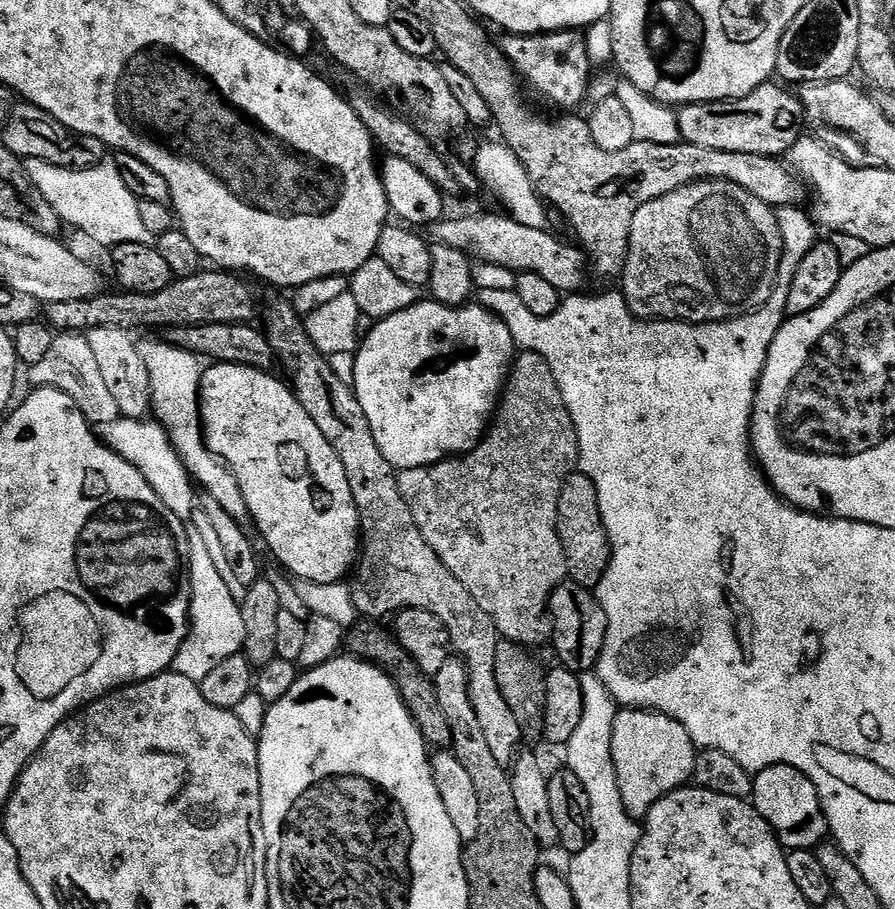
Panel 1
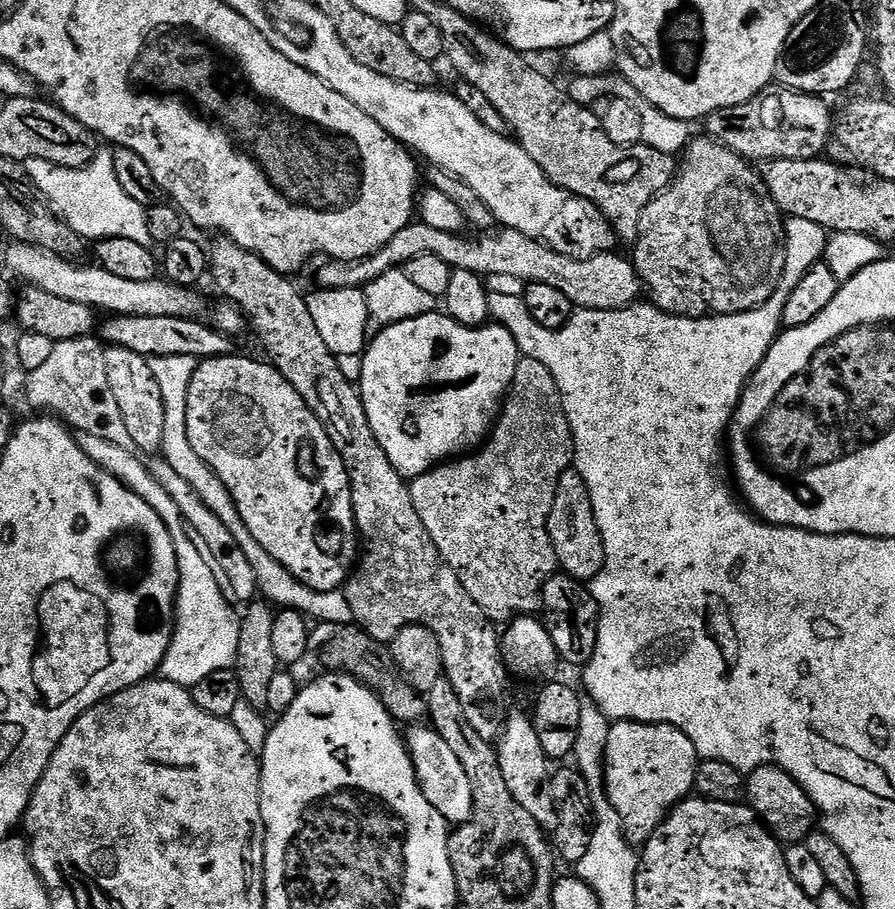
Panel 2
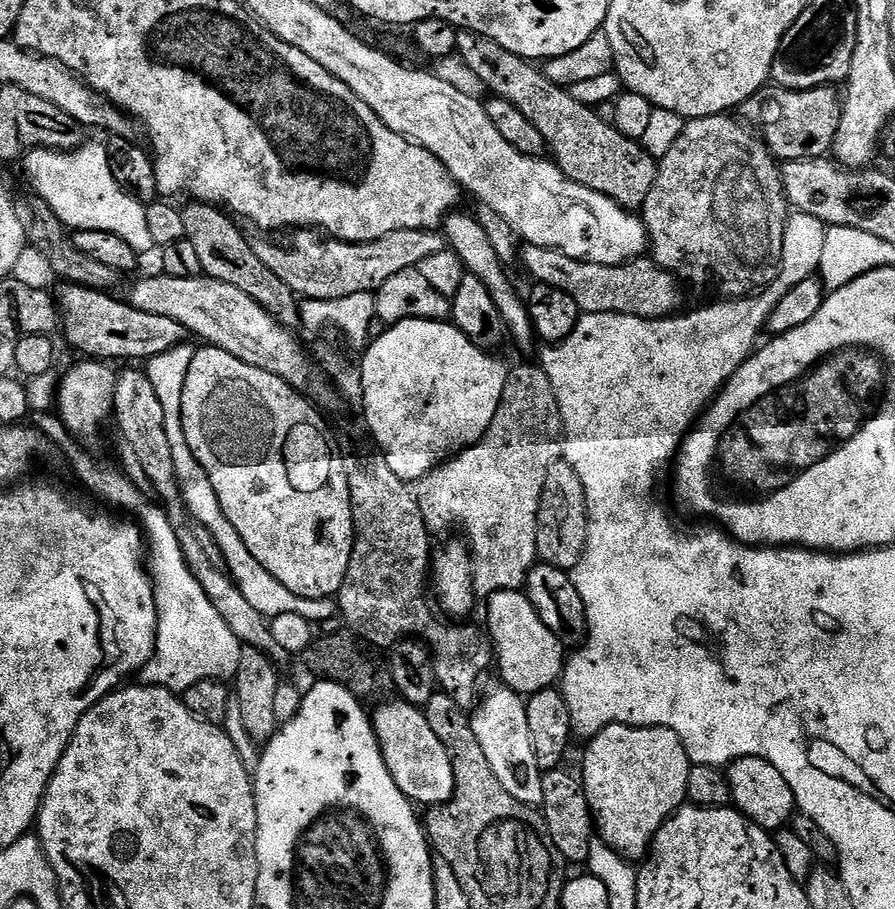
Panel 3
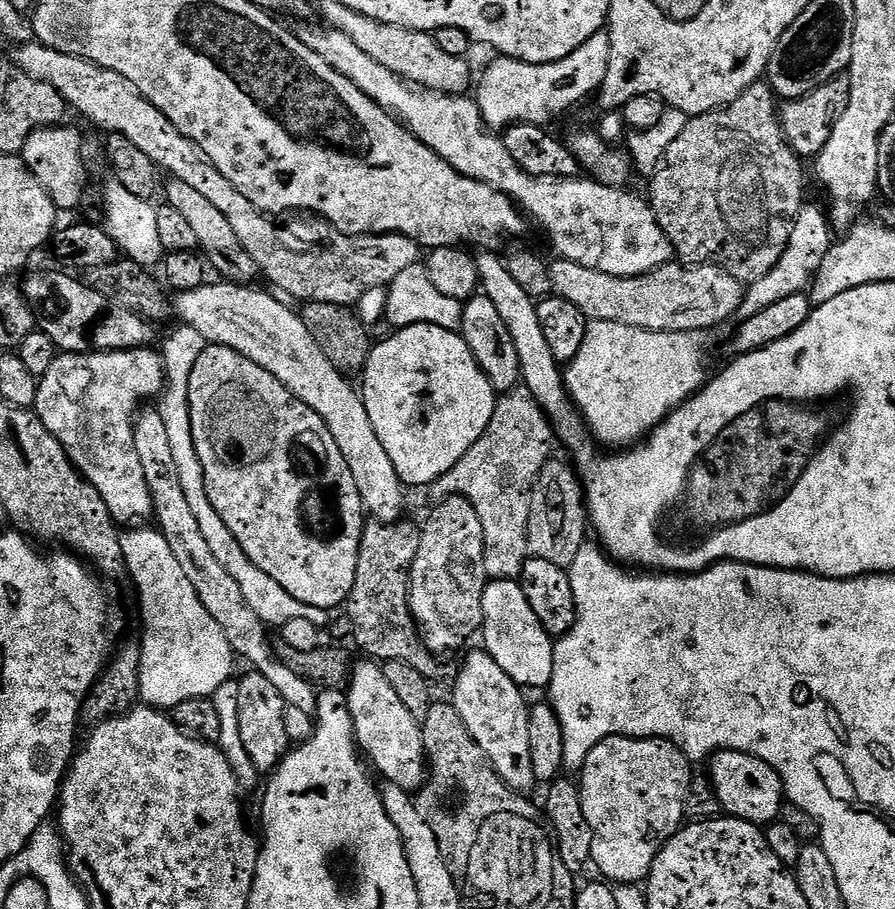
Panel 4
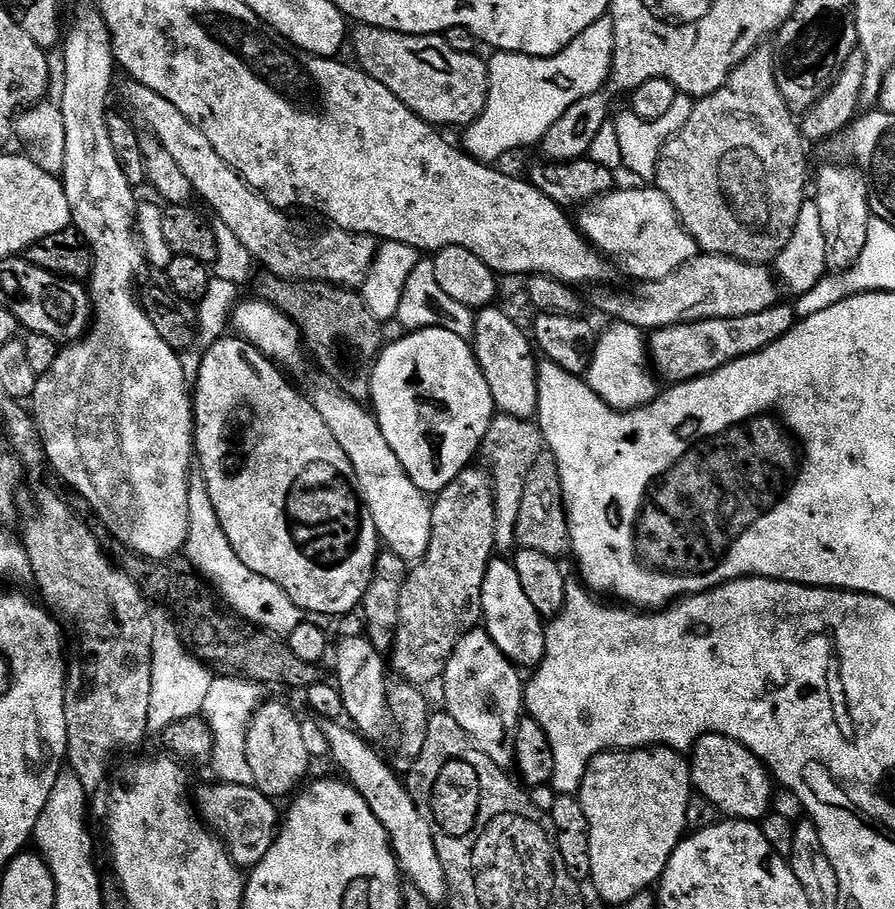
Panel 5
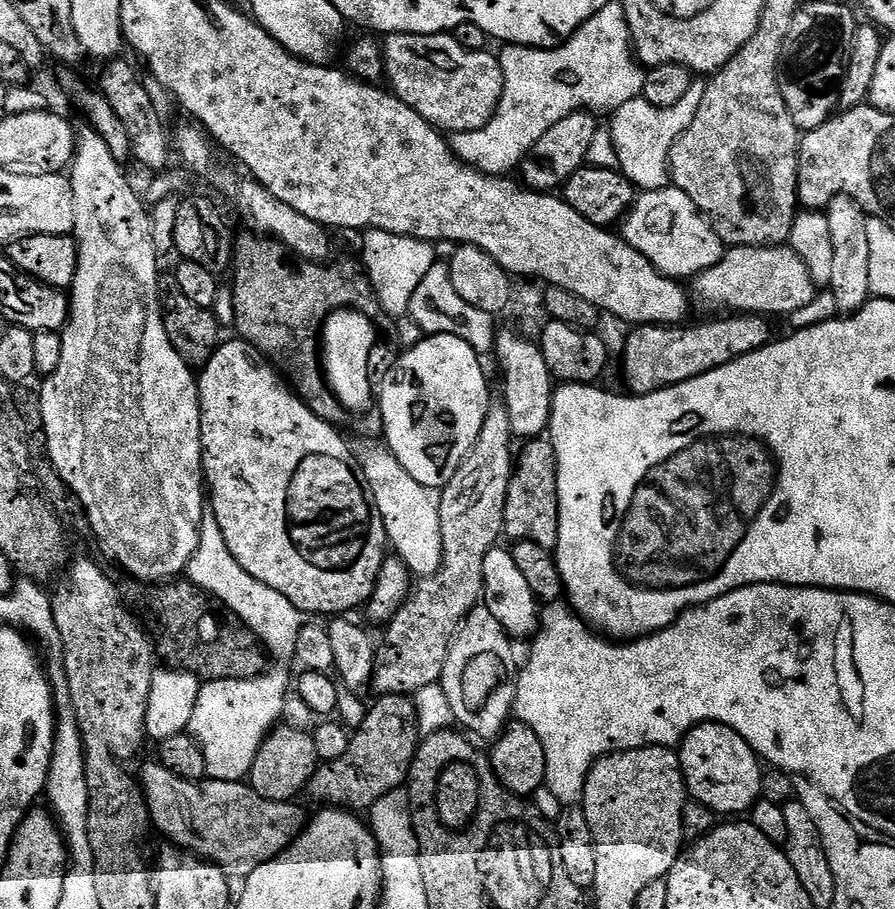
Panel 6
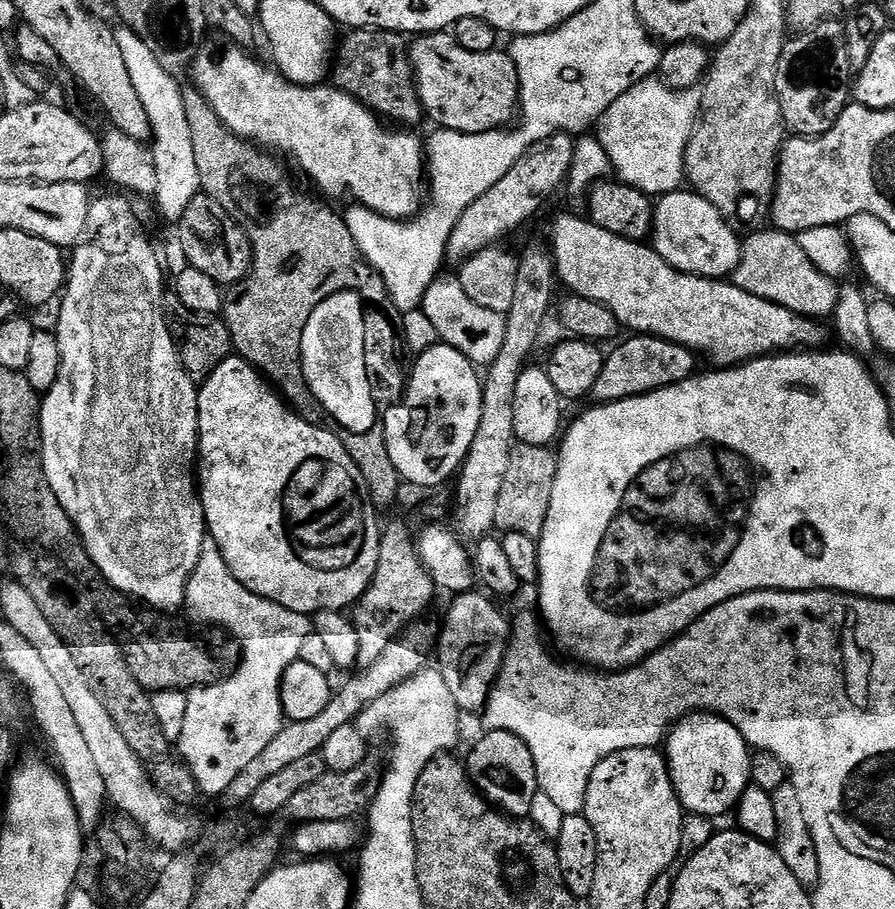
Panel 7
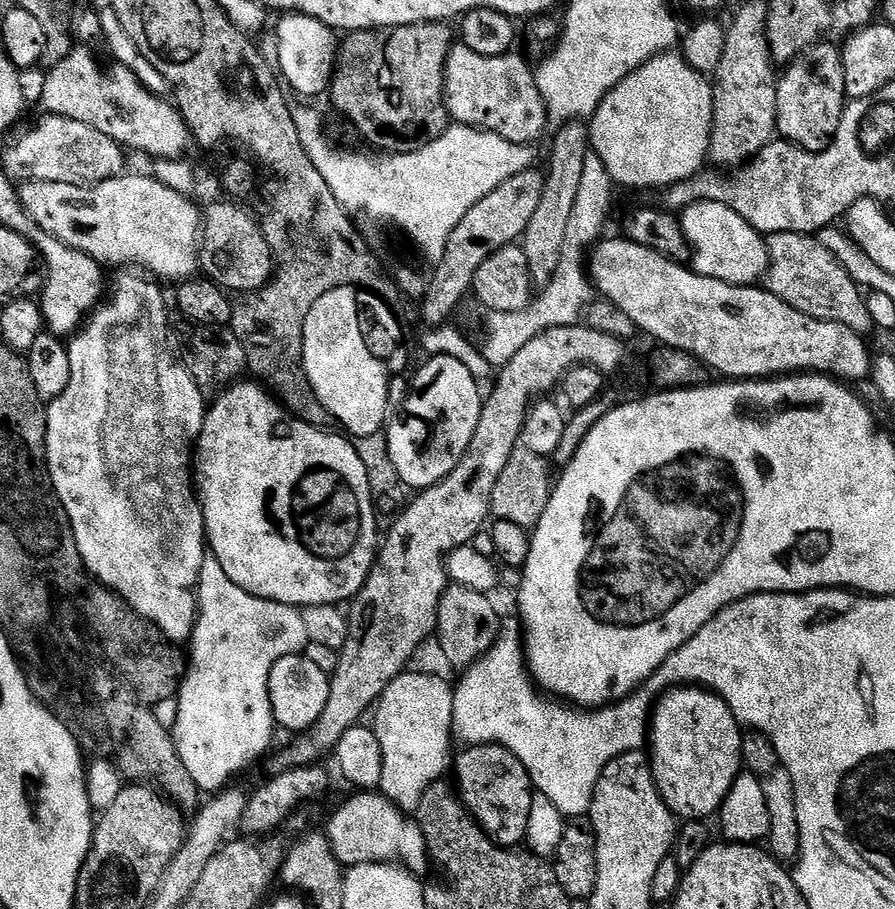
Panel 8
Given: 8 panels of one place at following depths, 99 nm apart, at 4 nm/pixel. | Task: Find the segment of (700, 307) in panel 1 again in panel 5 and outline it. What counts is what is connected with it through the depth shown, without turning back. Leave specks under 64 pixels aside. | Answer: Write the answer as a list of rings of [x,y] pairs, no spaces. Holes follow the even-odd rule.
[[[761,46],[732,71],[728,81],[718,91],[709,96],[699,97],[693,103],[692,113],[686,126],[682,126],[682,130],[677,132],[664,146],[664,152],[660,155],[660,161],[656,167],[654,184],[662,194],[666,194],[666,198],[670,198],[674,210],[684,223],[684,228],[694,238],[697,249],[701,253],[709,256],[729,256],[747,264],[768,266],[776,261],[778,254],[782,254],[782,250],[786,250],[786,246],[794,234],[794,222],[798,222],[798,214],[806,202],[804,191],[807,188],[809,191],[810,188],[810,172],[808,176],[808,152],[804,147],[806,147],[806,141],[801,125],[798,123],[797,117],[786,106],[786,102],[782,98],[782,90],[778,90],[778,82],[774,78],[773,49]]]

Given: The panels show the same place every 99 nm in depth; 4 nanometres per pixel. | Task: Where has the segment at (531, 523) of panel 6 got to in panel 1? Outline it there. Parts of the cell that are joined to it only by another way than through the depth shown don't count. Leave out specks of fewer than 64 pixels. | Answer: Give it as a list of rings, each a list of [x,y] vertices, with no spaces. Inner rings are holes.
[[[579,470],[568,475],[558,498],[558,534],[568,559],[568,575],[571,583],[581,584],[583,588],[595,589],[602,574],[606,574],[612,557],[612,543],[606,534],[602,514],[598,506],[598,490],[585,472]]]

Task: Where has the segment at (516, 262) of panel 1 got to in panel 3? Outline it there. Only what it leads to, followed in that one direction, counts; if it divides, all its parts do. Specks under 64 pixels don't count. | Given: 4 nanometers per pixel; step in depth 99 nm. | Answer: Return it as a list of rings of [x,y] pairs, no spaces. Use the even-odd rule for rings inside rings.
[[[398,230],[389,236],[383,236],[377,240],[371,240],[369,244],[345,244],[343,240],[335,238],[325,239],[325,244],[318,245],[316,248],[308,244],[305,248],[279,248],[276,244],[271,244],[268,240],[252,240],[252,249],[258,258],[262,258],[262,263],[269,270],[274,270],[286,286],[296,293],[297,297],[304,300],[342,300],[350,298],[352,294],[362,294],[363,292],[375,293],[394,274],[402,274],[411,268],[419,269],[420,263],[430,254],[438,254],[445,251],[446,241],[439,231],[423,232],[422,230]],[[533,244],[527,245],[522,252],[523,267],[528,267],[528,272],[533,277],[535,283],[554,286],[554,290],[562,290],[578,302],[581,313],[601,312],[602,314],[626,314],[627,316],[637,316],[647,320],[665,320],[673,315],[680,304],[681,285],[675,277],[672,277],[666,270],[662,270],[651,259],[641,258],[632,261],[630,264],[619,264],[614,268],[608,266],[598,266],[597,264],[584,264],[580,260],[570,258],[561,252],[551,252],[549,248],[539,248]]]

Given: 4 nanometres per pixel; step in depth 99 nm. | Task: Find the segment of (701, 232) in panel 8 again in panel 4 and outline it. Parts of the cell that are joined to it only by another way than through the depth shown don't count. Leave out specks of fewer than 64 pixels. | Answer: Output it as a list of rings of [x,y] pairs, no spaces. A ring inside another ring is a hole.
[[[319,27],[299,29],[301,42],[310,46],[314,54],[326,58],[326,62],[330,62],[330,66],[334,66],[338,74],[350,78],[350,82],[354,82],[354,86],[358,86],[362,94],[366,94],[371,100],[378,102],[378,106],[392,113],[409,132],[414,133],[426,146],[430,146],[430,150],[434,150],[443,160],[450,162],[454,170],[458,170],[463,176],[488,184],[495,192],[501,192],[511,198],[513,204],[530,217],[531,223],[533,220],[548,235],[549,242],[556,247],[557,257],[611,276],[641,276],[653,272],[655,268],[661,268],[663,264],[673,263],[674,253],[670,238],[666,238],[662,226],[658,226],[658,218],[652,205],[643,195],[635,196],[632,190],[622,188],[605,188],[603,184],[598,184],[591,178],[567,180],[561,176],[526,174],[526,170],[519,168],[514,158],[506,154],[503,139],[486,127],[475,99],[467,95],[447,96],[445,92],[425,92],[406,84],[394,74],[390,74],[386,66],[378,66],[374,58],[358,50],[358,46],[354,46],[354,42],[346,38],[346,34],[342,34],[337,28]]]

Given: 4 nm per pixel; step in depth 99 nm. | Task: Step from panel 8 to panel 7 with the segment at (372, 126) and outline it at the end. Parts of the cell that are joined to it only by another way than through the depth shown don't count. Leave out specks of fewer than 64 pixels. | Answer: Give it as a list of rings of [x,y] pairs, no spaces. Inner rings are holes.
[[[352,30],[347,35],[339,45],[330,73],[335,87],[350,94],[393,125],[416,126],[412,124],[418,123],[420,119],[423,121],[426,113],[420,95],[416,92],[410,52],[406,44],[404,48],[405,37],[399,32],[379,30]]]

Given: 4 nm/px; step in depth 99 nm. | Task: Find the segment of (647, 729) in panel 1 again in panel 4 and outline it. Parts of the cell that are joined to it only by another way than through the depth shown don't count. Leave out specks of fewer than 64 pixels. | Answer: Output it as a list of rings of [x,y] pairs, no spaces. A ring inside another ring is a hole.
[[[611,736],[590,750],[584,759],[584,767],[578,772],[578,787],[582,798],[582,814],[586,814],[586,822],[590,822],[592,831],[591,863],[594,868],[596,864],[597,870],[605,876],[601,876],[605,881],[613,885],[647,881],[654,858],[658,858],[666,841],[680,831],[685,823],[684,803],[694,779],[691,767],[693,765],[679,746],[668,740],[657,740],[654,736],[645,740],[633,736]]]

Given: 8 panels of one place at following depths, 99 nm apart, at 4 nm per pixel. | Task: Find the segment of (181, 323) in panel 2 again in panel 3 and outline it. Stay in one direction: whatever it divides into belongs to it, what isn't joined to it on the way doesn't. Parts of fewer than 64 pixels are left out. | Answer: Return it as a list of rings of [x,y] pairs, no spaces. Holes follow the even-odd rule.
[[[77,284],[59,285],[58,307],[62,317],[62,333],[80,352],[85,352],[85,357],[96,362],[113,362],[112,360],[140,360],[146,362],[158,354],[166,354],[166,350],[177,348],[185,343],[186,333],[184,327],[174,318],[162,318],[158,314],[146,314],[146,310],[133,308],[123,299],[115,300],[108,292],[99,292],[93,288],[83,288]]]

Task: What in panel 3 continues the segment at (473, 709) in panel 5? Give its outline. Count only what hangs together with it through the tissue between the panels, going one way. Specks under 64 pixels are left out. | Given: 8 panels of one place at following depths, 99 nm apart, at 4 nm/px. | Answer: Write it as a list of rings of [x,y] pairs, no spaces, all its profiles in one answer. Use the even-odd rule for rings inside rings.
[[[498,686],[485,696],[483,693],[470,719],[472,733],[478,738],[478,746],[482,746],[482,754],[486,754],[486,762],[490,762],[490,770],[494,770],[494,778],[502,782],[502,790],[506,790],[506,794],[510,794],[518,802],[540,806],[544,802],[544,777],[538,766],[538,758],[534,758],[530,722],[526,722],[527,709],[527,703],[520,694],[505,686]]]

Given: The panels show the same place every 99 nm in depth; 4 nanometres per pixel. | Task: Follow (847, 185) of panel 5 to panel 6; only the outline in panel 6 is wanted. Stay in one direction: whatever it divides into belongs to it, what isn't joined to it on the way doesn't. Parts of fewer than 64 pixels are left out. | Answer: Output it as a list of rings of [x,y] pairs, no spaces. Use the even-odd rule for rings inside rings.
[[[837,196],[826,209],[830,238],[834,238],[834,274],[830,291],[837,313],[861,312],[872,296],[870,290],[870,242],[866,238],[868,220],[863,208],[847,196]]]

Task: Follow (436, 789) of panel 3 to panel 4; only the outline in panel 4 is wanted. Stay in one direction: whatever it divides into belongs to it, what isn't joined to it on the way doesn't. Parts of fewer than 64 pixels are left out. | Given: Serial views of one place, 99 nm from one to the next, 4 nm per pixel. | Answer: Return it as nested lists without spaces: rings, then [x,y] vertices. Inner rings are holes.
[[[368,658],[361,661],[353,667],[346,685],[348,714],[352,718],[356,743],[374,768],[376,763],[375,771],[380,771],[387,783],[407,790],[419,789],[426,780],[426,745],[421,721],[412,715],[402,698],[394,694],[394,686],[386,682],[383,667]]]

